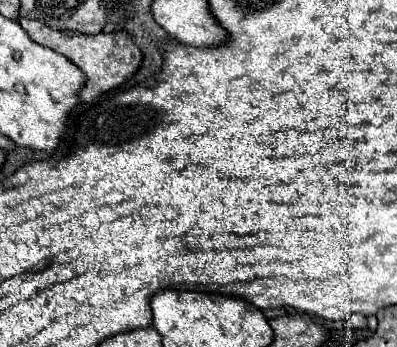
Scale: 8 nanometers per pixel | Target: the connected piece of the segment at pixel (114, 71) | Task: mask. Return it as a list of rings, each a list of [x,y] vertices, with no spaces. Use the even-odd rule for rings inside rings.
[[[26,18],[20,20],[20,26],[28,32],[28,36],[34,42],[52,48],[58,54],[64,54],[70,62],[74,62],[86,74],[86,82],[78,92],[82,102],[94,102],[100,94],[120,86],[124,80],[128,80],[138,70],[138,66],[142,62],[142,52],[132,44],[130,36],[122,30],[114,30],[110,34],[100,32],[96,36],[84,36],[84,34],[68,36],[68,34],[62,34],[62,32],[56,32],[56,30],[44,26],[38,20],[26,20]]]

